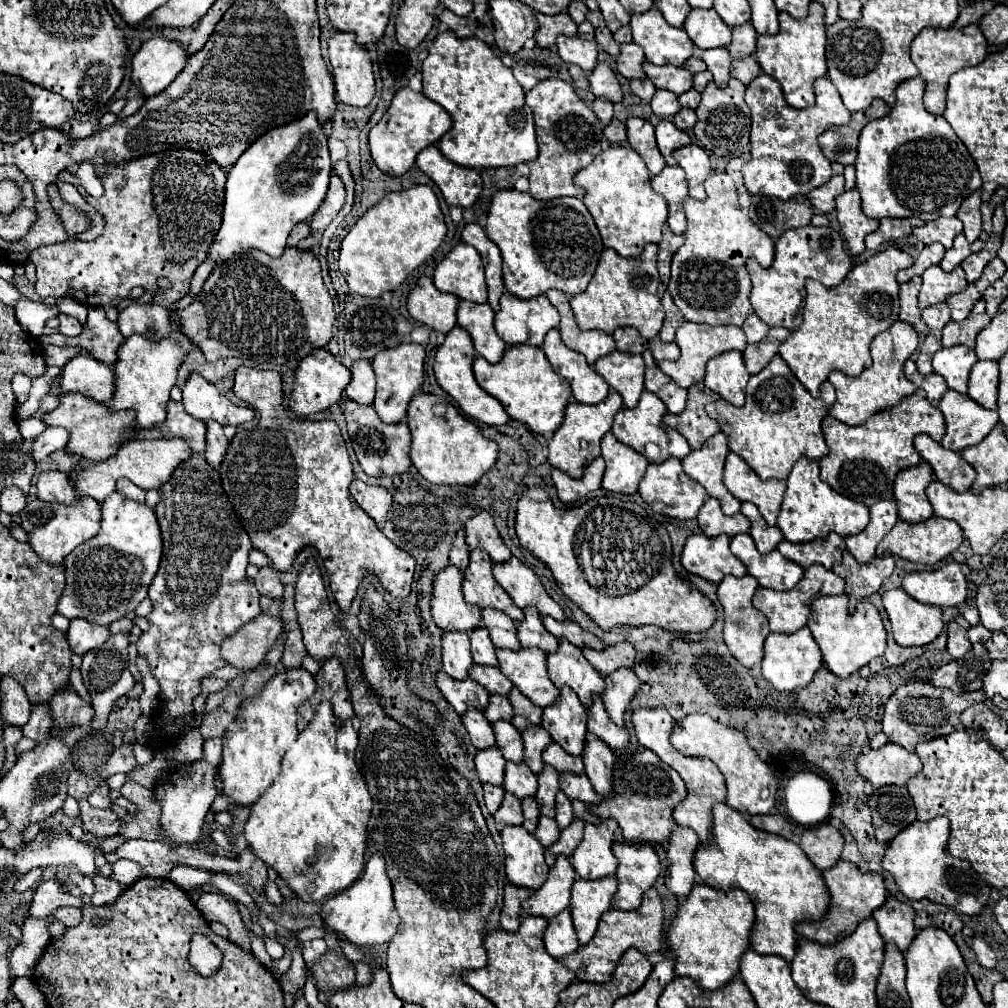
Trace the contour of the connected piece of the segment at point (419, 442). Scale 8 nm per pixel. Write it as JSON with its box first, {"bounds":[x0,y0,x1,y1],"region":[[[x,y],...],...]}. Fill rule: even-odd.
{"bounds":[408,394,496,484],"region":[[[416,394],[408,408],[408,426],[412,430],[410,458],[418,472],[432,484],[476,484],[496,462],[496,442],[482,436],[482,430],[464,418],[452,404],[444,416],[432,414],[432,406],[438,402],[434,394]]]}

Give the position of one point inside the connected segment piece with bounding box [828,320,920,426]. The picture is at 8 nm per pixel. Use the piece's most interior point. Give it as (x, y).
(882, 385)

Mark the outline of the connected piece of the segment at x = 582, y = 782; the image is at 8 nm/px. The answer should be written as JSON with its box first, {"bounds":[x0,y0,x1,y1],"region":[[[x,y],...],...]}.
{"bounds":[560,774,602,804],"region":[[[560,774],[560,788],[570,800],[582,800],[584,804],[598,804],[602,800],[584,774]]]}

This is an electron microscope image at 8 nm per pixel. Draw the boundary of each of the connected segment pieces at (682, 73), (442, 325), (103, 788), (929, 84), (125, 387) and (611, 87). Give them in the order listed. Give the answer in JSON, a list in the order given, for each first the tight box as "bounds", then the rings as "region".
[{"bounds":[644,62,692,94],"region":[[[644,62],[644,72],[656,88],[664,88],[674,94],[684,94],[692,88],[692,74],[682,66],[656,66],[652,62]]]},{"bounds":[408,276,460,334],"region":[[[422,276],[408,296],[408,312],[418,322],[446,334],[456,326],[458,302],[460,300],[454,294],[440,292],[432,278]]]},{"bounds":[88,782,112,808],"region":[[[102,782],[102,784],[90,794],[88,802],[90,802],[94,808],[108,808],[108,806],[112,804],[108,794],[110,794],[110,792],[108,792],[108,786],[106,786],[106,782]]]},{"bounds":[912,24,988,114],"region":[[[970,24],[966,28],[924,28],[912,40],[912,62],[920,70],[920,76],[926,80],[924,106],[930,114],[944,114],[948,78],[964,66],[974,66],[982,62],[986,50],[988,50],[988,42],[976,24]]]},{"bounds":[108,312,192,428],"region":[[[176,312],[170,314],[170,336],[162,340],[148,340],[142,334],[132,334],[124,340],[118,348],[118,362],[116,362],[116,394],[108,406],[112,410],[136,410],[136,424],[138,428],[152,428],[154,424],[166,418],[166,404],[170,400],[170,390],[176,384],[176,372],[182,364],[184,356],[190,352],[192,342],[184,336],[180,328],[180,318]]]},{"bounds":[588,64,622,102],"region":[[[598,64],[590,76],[588,76],[590,88],[594,92],[594,96],[604,96],[610,102],[620,102],[622,100],[622,88],[618,84],[616,74],[612,72],[612,68],[608,64]]]}]

